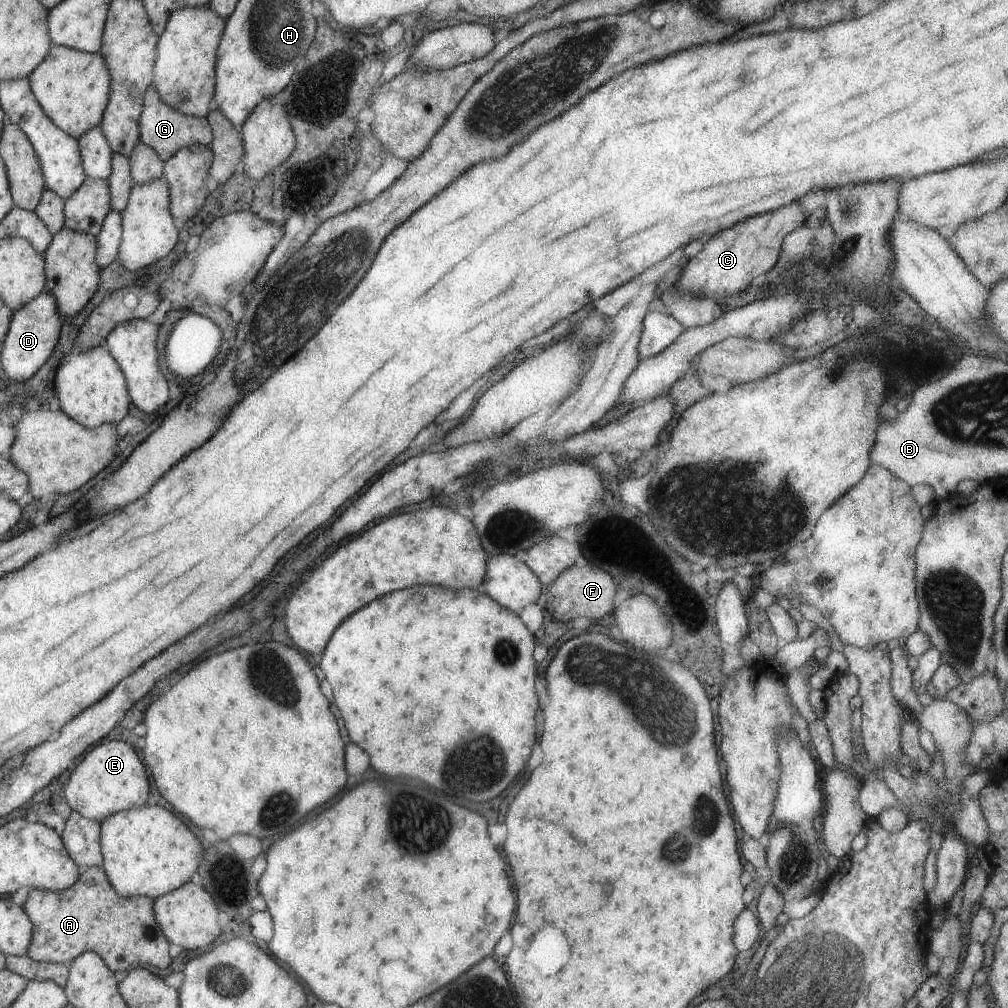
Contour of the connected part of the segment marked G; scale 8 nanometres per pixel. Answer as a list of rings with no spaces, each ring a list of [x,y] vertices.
[[[152,84],[145,92],[139,125],[141,141],[151,146],[163,161],[168,160],[169,156],[172,156],[172,154],[179,151],[182,147],[190,147],[190,144],[210,146],[213,141],[213,130],[207,117],[195,117],[178,112],[162,100],[162,97]]]

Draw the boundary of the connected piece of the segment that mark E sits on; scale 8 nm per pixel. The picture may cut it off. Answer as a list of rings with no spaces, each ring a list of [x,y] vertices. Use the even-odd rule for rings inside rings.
[[[109,741],[98,744],[94,750],[90,750],[84,756],[84,760],[76,766],[70,775],[68,785],[63,790],[66,790],[66,800],[73,811],[78,811],[87,819],[101,822],[101,820],[116,814],[118,811],[146,805],[148,796],[150,796],[150,780],[144,764],[140,762],[138,752],[131,744],[125,741]]]

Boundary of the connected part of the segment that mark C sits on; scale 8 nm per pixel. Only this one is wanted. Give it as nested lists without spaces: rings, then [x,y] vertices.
[[[799,202],[782,206],[772,212],[764,212],[760,216],[746,218],[734,224],[734,228],[722,230],[712,236],[704,244],[702,252],[688,261],[680,279],[672,287],[714,298],[736,294],[744,290],[758,274],[766,274],[776,264],[786,235],[802,227],[806,221],[807,212]]]

